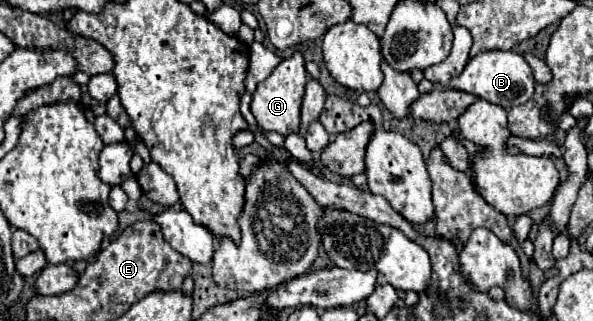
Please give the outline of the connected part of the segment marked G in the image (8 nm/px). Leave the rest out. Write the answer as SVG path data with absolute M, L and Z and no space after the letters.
M294 53L290 59L282 59L280 65L270 73L268 79L264 79L262 83L258 83L250 109L252 115L256 117L258 125L264 131L276 131L280 135L290 135L290 133L298 133L300 127L300 105L302 105L302 97L304 97L304 85L308 81L308 73L304 69L304 59L300 53Z

